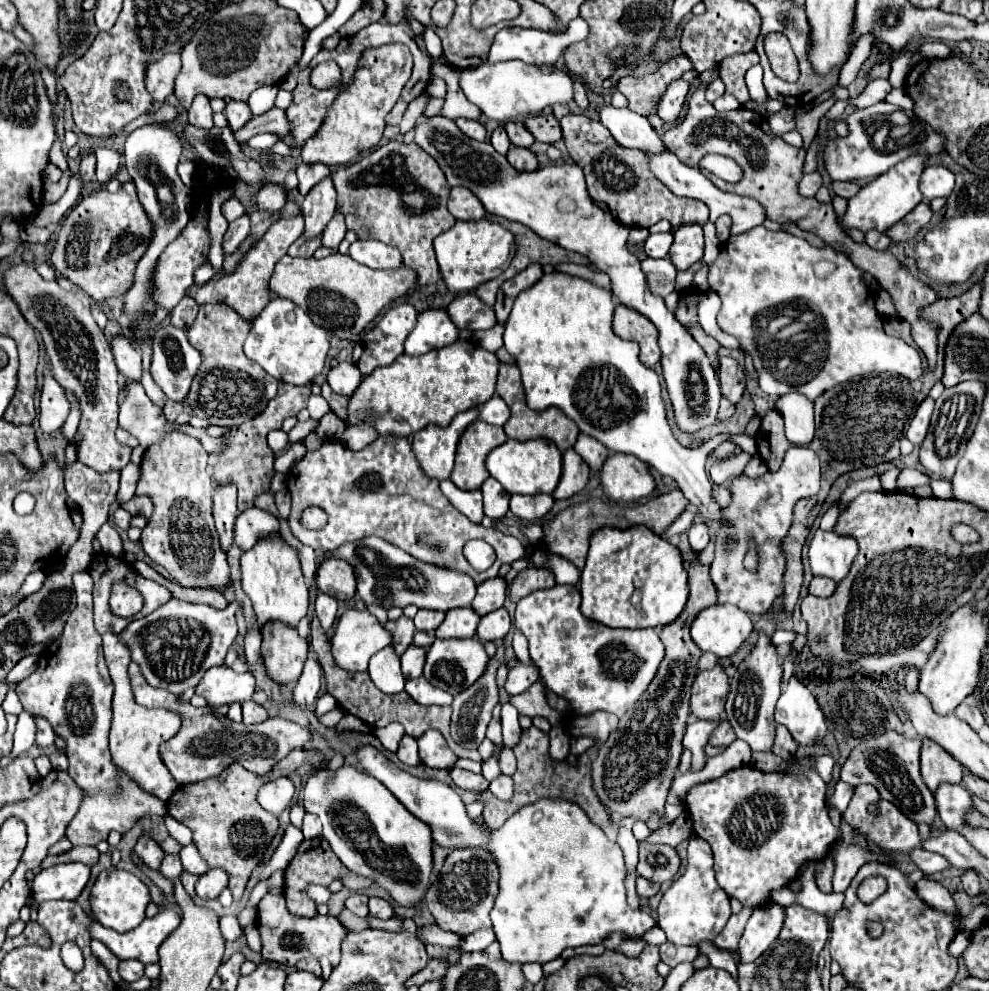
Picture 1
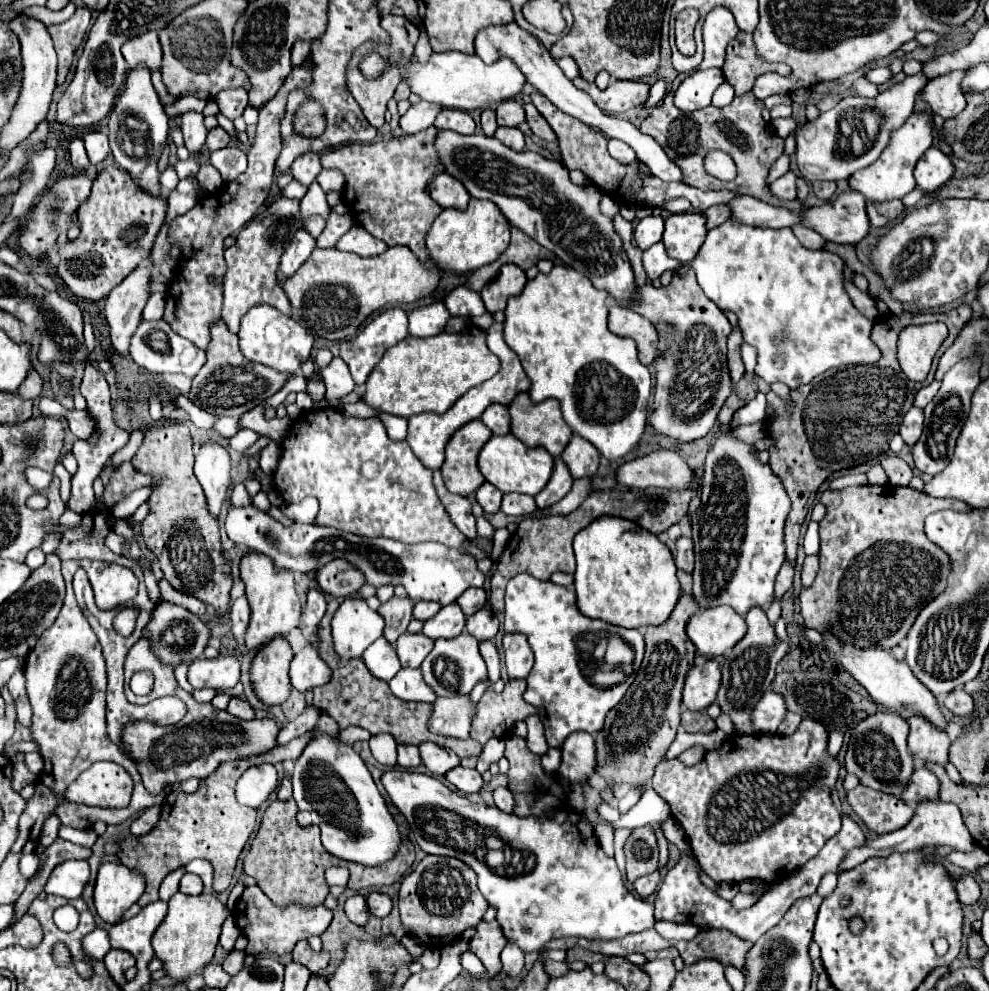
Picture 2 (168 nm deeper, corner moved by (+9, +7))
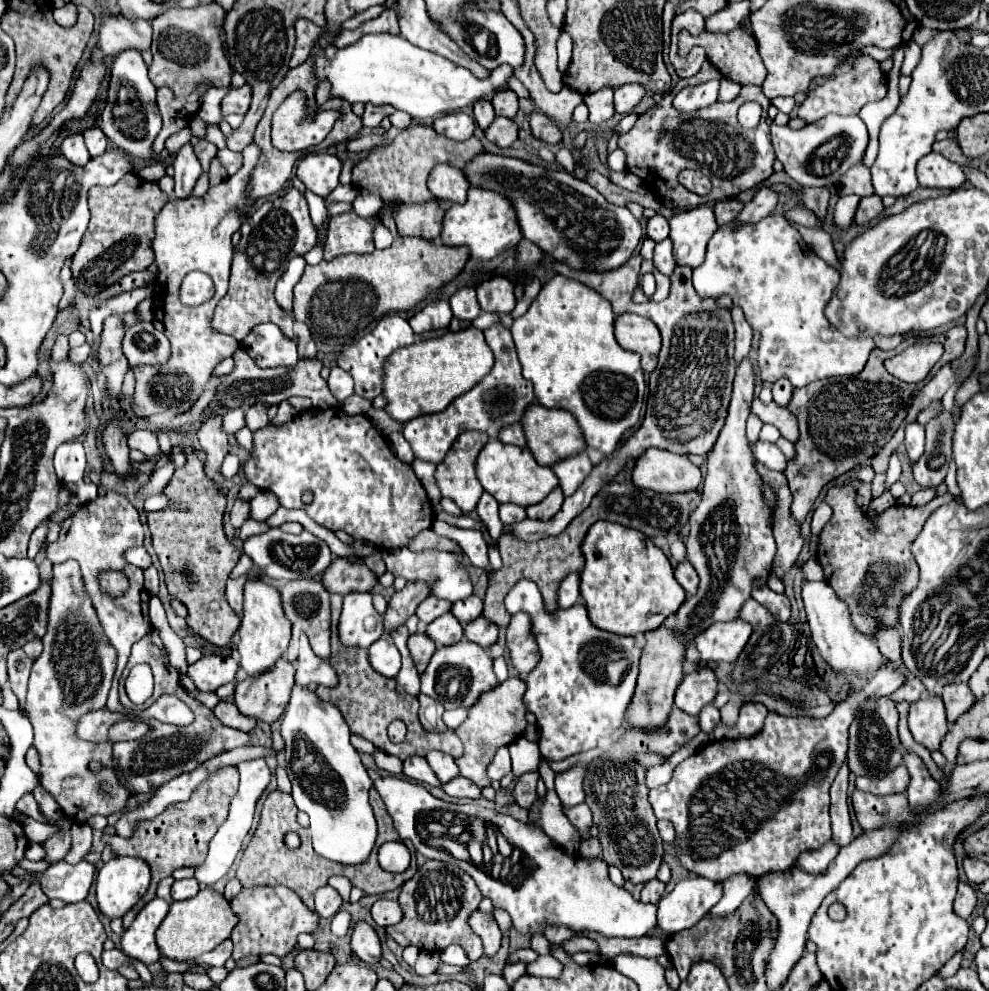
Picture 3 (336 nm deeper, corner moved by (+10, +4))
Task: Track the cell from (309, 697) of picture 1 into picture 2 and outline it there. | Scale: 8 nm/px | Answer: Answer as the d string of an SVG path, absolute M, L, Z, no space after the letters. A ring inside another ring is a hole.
M307 644L291 660L291 684L295 690L305 692L315 686L323 686L331 680L331 668L323 662L317 648Z

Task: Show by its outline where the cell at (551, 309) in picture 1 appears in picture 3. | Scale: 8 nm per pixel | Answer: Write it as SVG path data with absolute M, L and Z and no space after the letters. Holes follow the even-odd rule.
M554 275L546 285L542 285L528 311L522 317L514 319L510 329L522 365L522 375L534 383L536 401L544 407L570 411L584 433L586 445L604 453L606 457L616 451L624 433L640 421L640 409L646 393L640 355L626 351L616 343L614 319L616 315L612 311L612 305L602 295L576 279Z

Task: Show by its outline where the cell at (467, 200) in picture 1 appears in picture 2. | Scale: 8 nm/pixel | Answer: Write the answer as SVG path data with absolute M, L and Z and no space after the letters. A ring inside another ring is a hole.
M441 172L433 178L433 182L429 184L429 194L439 206L459 208L459 210L465 210L469 198L471 198L469 192L465 190L465 186L447 172Z

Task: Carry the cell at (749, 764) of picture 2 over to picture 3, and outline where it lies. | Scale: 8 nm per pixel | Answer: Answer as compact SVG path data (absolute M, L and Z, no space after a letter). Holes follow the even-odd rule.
M884 667L870 683L848 695L848 699L838 703L834 711L824 719L786 719L776 713L768 713L760 735L754 735L752 739L712 741L680 765L676 765L672 779L666 785L650 789L650 805L658 819L668 819L674 823L680 863L688 871L718 883L738 873L746 873L758 879L766 873L792 869L800 853L820 849L824 843L828 843L832 837L828 791L842 763L846 761L848 727L854 721L856 713L864 707L866 699L880 699L884 695L890 695L904 681L906 675L902 667Z

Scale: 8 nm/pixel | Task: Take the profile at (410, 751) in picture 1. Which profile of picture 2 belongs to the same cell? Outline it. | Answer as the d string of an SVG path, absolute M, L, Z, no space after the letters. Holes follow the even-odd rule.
M403 744L403 746L397 748L397 752L399 752L399 760L397 760L399 766L403 766L403 768L415 768L415 766L421 764L421 756L419 756L419 748L417 746Z

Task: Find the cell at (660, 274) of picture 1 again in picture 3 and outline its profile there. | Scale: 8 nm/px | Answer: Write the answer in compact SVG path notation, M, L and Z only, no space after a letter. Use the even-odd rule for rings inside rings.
M664 239L656 245L654 249L654 267L664 273L664 275L672 275L676 263L674 263L674 257L672 257L672 243L670 239Z

